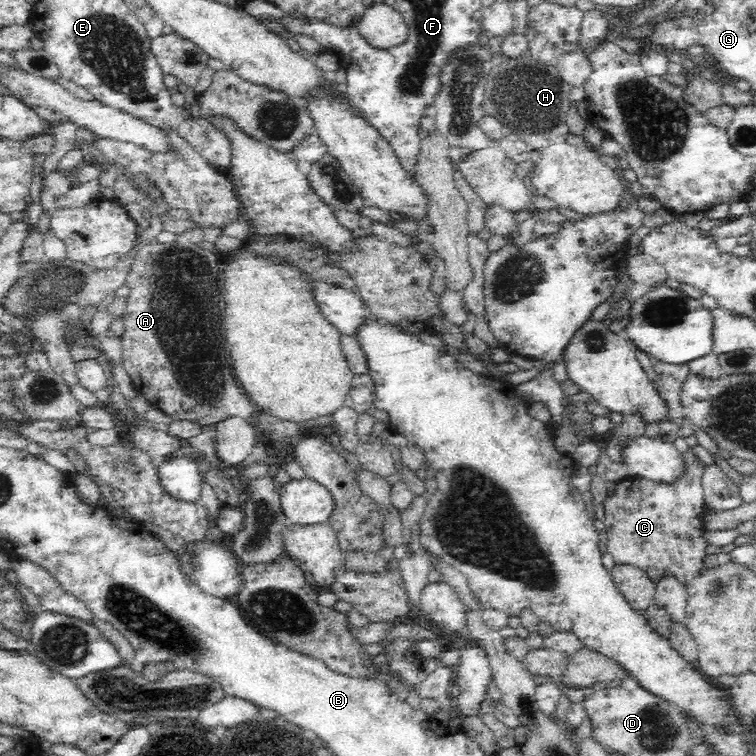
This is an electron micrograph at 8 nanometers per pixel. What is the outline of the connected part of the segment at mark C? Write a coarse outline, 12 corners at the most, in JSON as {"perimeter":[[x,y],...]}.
{"perimeter":[[706,467],[617,482],[605,550],[655,583],[704,566]]}

